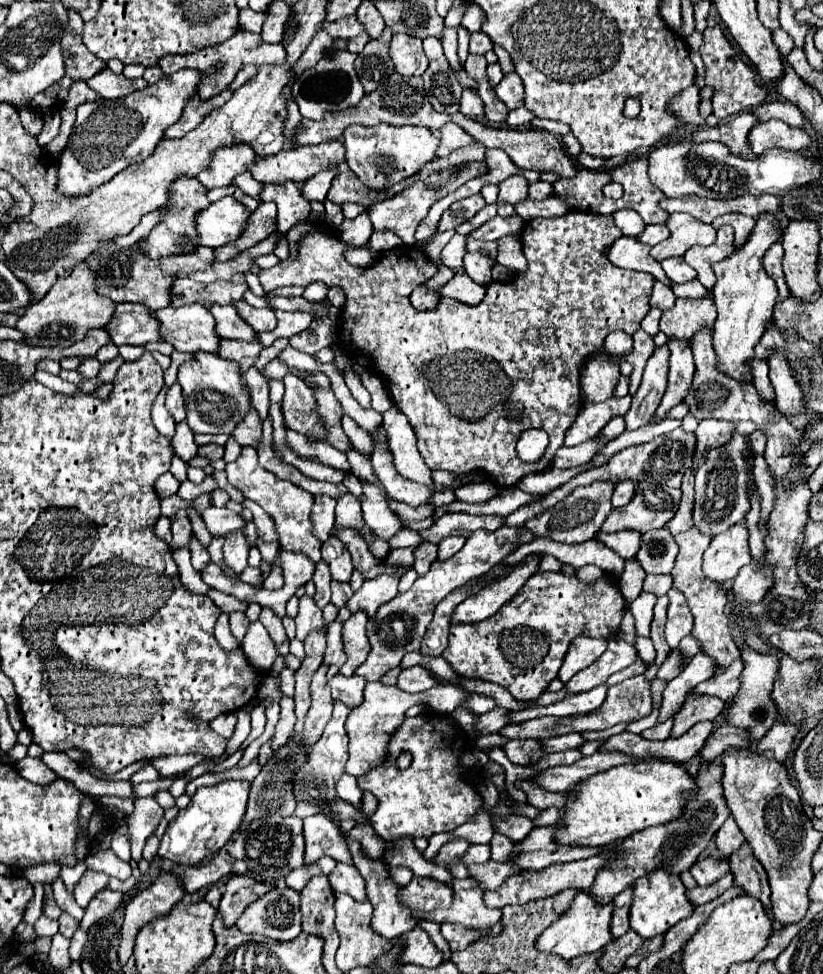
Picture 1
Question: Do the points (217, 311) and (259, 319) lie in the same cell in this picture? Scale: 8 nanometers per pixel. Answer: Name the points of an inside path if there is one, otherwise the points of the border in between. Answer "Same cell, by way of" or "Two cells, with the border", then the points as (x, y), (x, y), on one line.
Two cells, with the border (235, 305), (237, 312), (243, 317), (243, 320), (250, 324), (254, 331), (258, 333)

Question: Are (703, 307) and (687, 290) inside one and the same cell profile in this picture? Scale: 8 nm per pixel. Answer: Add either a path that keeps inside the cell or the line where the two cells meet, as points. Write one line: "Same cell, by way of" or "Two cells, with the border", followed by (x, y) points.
Two cells, with the border (676, 298), (687, 298), (688, 300), (697, 300), (697, 298), (703, 298), (703, 296), (707, 296), (708, 289)

